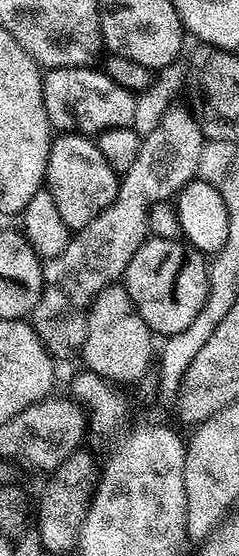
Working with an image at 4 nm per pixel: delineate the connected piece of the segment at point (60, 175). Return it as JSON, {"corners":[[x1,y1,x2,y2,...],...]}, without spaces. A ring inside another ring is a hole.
{"corners":[[61,134,50,143,45,184,63,222,70,230,85,228,96,221,97,215,117,197,118,173,107,166,107,158,99,154,96,143,80,134]]}

